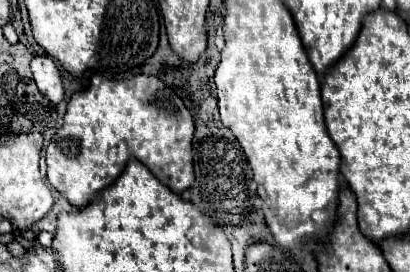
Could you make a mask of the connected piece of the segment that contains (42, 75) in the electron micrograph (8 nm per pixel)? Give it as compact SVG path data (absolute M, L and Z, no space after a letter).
M35 56L31 60L31 70L39 92L43 92L43 96L47 96L53 104L59 104L63 100L63 84L55 62L49 56Z

